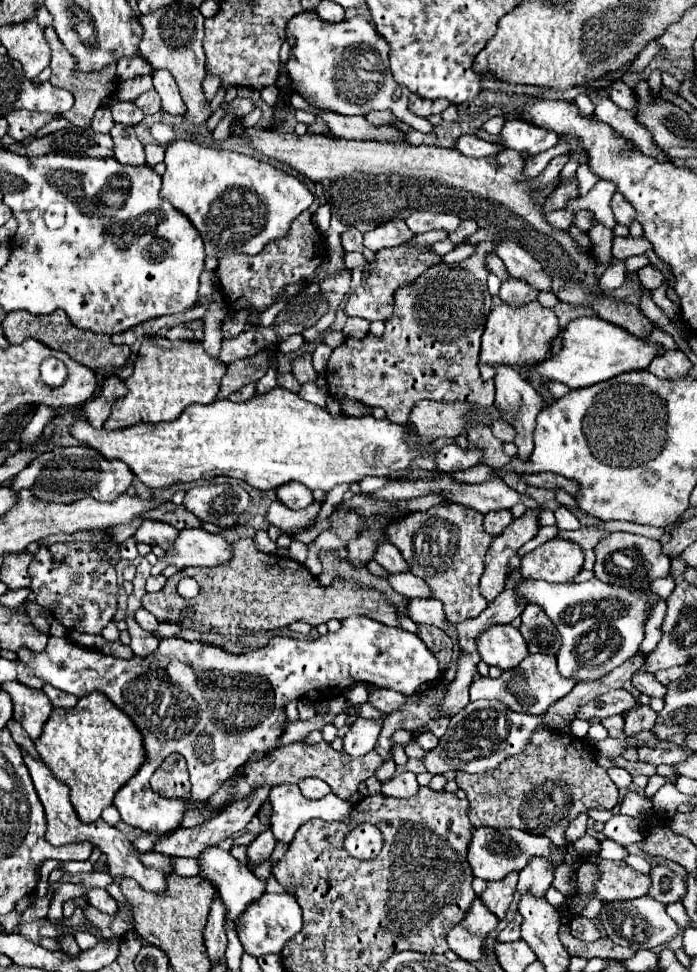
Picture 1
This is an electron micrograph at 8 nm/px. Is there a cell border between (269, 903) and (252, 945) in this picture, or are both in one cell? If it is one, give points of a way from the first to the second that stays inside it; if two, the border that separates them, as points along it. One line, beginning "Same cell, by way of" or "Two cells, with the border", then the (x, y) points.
Same cell, by way of (252, 924)

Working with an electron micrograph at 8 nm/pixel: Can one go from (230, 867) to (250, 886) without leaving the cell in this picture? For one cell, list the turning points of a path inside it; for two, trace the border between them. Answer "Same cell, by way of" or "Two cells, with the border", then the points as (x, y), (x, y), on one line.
Same cell, by way of (239, 879)

